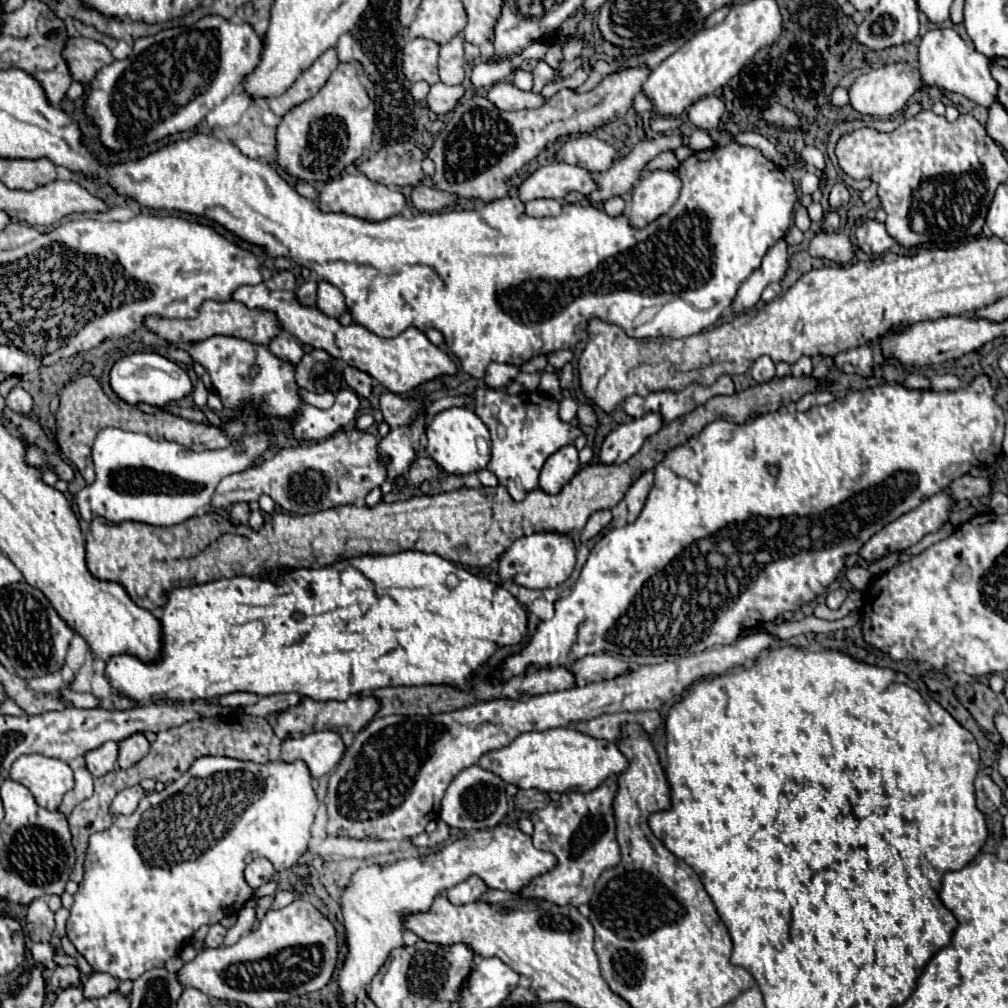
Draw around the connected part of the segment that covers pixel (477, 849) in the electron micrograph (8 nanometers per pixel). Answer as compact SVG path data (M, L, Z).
M500 823L494 829L486 829L486 831L476 831L470 837L458 839L454 843L448 843L442 847L442 851L432 853L432 855L424 855L424 857L410 857L410 859L402 859L390 865L368 865L358 869L352 875L352 883L344 889L342 893L342 913L344 913L344 927L346 927L346 941L348 941L348 957L344 963L344 969L340 971L340 1001L344 1007L350 1007L352 1003L356 1003L356 997L360 991L366 991L372 977L378 973L378 969L382 967L382 963L386 961L388 953L396 947L402 947L402 921L406 915L410 913L418 913L418 911L428 911L436 893L446 891L448 887L468 879L470 875L478 875L480 879L484 879L484 883L490 889L500 889L500 891L522 891L524 887L530 885L530 881L534 877L544 875L546 871L552 871L556 867L556 859L552 853L548 851L540 851L532 845L532 839L528 835L524 835L520 829L510 827L506 823Z

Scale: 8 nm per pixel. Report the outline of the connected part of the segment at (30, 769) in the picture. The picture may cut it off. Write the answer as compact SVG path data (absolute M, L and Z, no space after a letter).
M37 753L16 759L10 769L10 779L28 787L36 803L48 811L56 811L64 793L74 787L74 775L68 763Z

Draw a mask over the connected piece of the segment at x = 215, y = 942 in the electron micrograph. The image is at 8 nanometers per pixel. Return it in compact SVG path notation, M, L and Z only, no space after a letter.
M212 925L206 935L206 947L220 947L226 937L226 929L222 925Z

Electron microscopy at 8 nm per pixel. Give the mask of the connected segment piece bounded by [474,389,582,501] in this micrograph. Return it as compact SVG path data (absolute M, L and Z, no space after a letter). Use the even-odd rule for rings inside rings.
M476 391L474 393L476 409L474 413L482 419L492 435L492 459L488 471L492 471L500 485L508 489L512 499L524 499L532 489L538 487L538 475L544 461L564 445L572 445L582 431L570 423L560 421L558 403L544 393L524 395L506 395L504 391ZM486 393L492 393L486 397ZM506 431L506 433L500 433Z

